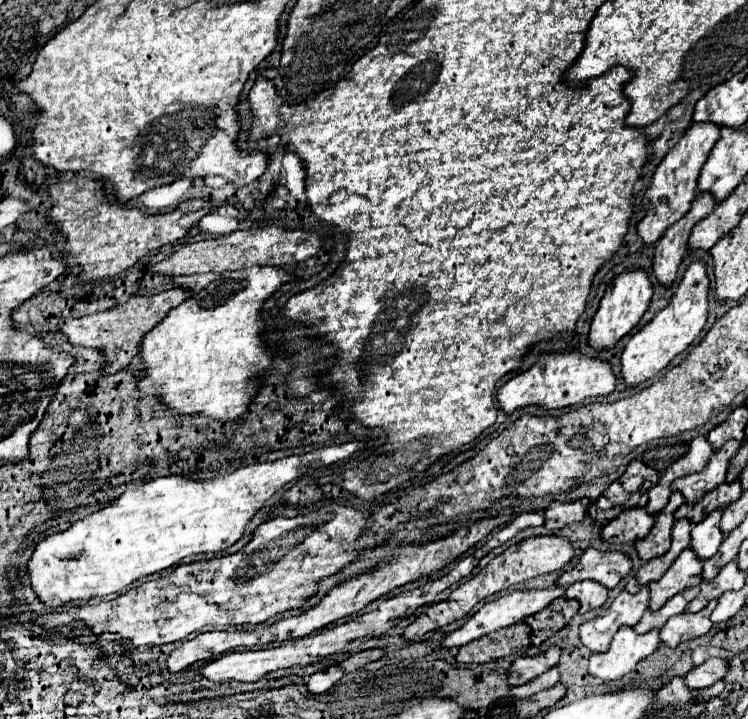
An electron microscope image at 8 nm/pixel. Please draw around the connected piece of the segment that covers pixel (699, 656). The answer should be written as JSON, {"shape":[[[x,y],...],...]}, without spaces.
{"shape":[[[701,646],[701,648],[697,648],[695,652],[693,652],[693,662],[695,662],[695,666],[699,666],[699,664],[703,664],[705,660],[709,660],[709,658],[713,658],[713,656],[719,656],[719,658],[725,658],[727,656],[727,652],[725,650],[721,650],[721,648],[705,648],[705,646]]]}

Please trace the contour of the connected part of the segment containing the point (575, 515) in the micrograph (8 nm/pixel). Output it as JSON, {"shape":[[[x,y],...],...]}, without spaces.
{"shape":[[[577,500],[571,504],[561,504],[561,502],[553,502],[547,510],[545,510],[545,528],[547,530],[561,530],[573,522],[581,522],[587,514],[589,508],[589,500]]]}

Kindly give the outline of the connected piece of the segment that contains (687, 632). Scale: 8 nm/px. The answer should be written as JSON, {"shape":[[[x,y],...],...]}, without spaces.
{"shape":[[[709,602],[709,606],[705,606],[701,612],[697,614],[679,614],[667,620],[667,624],[661,628],[661,642],[667,644],[669,648],[677,648],[681,642],[705,636],[713,624],[709,620],[713,608],[717,606],[717,602]]]}

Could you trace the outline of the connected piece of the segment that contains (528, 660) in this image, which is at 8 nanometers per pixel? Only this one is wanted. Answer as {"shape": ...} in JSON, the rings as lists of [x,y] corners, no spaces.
{"shape":[[[551,646],[545,654],[517,658],[507,672],[507,684],[509,686],[521,686],[521,684],[537,678],[539,674],[551,670],[559,662],[559,656],[561,656],[559,646]]]}

